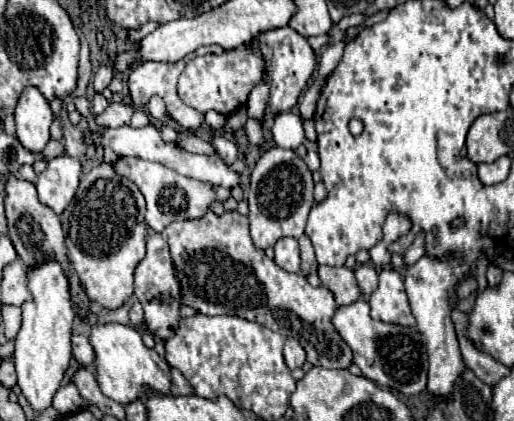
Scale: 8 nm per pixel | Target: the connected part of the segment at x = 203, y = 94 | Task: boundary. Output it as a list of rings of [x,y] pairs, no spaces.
[[[247,44],[233,50],[225,50],[219,56],[197,56],[187,62],[179,78],[179,96],[185,104],[197,108],[199,112],[217,110],[221,114],[229,114],[247,102],[247,96],[263,76],[263,70],[263,56],[257,56]]]

